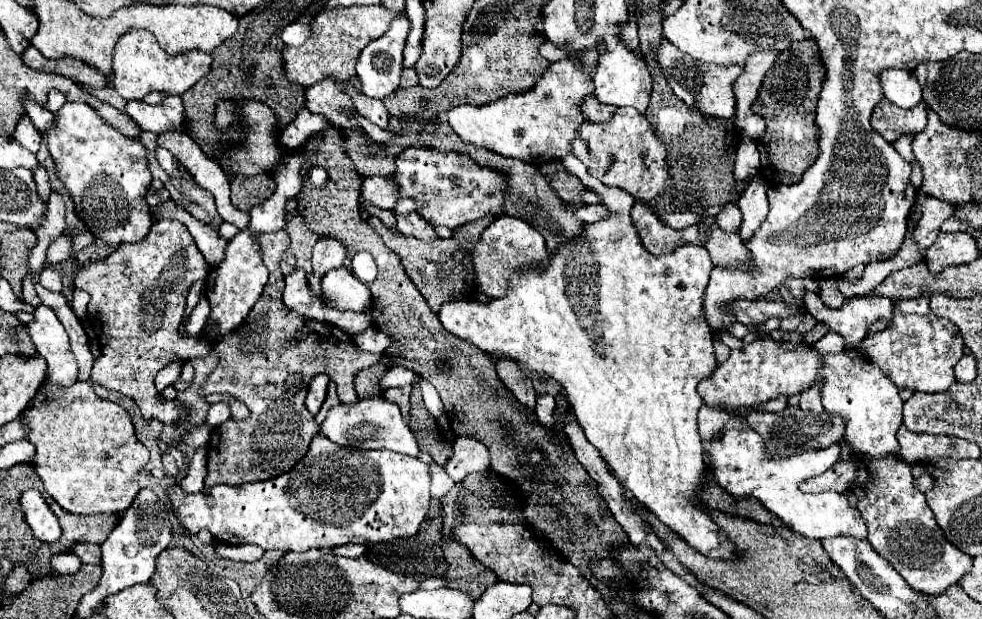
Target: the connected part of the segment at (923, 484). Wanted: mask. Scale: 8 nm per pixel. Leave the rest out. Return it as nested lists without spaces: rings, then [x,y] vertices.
[[[919,464],[913,466],[913,478],[915,478],[915,488],[921,490],[921,492],[925,492],[925,490],[929,490],[929,488],[933,486],[931,476],[929,476],[925,470],[921,470]]]

